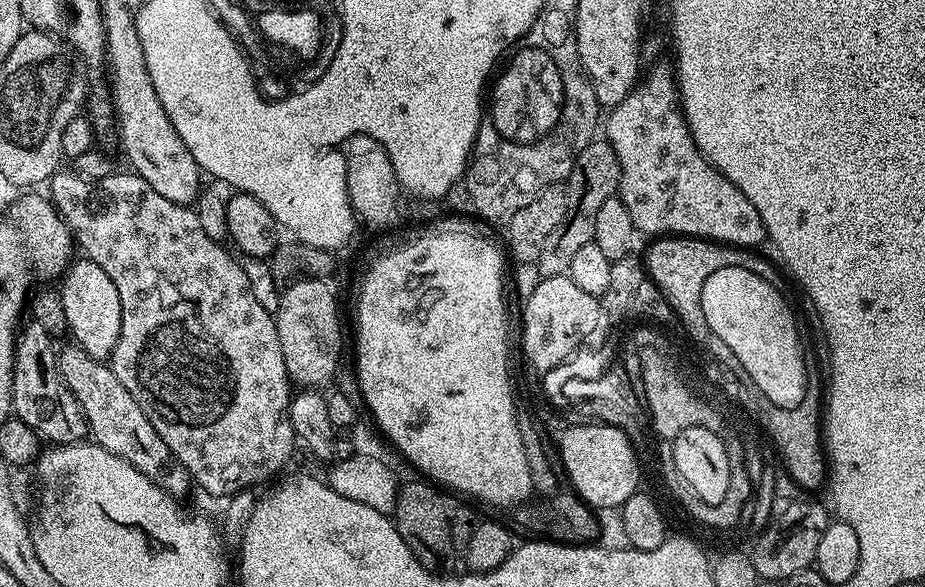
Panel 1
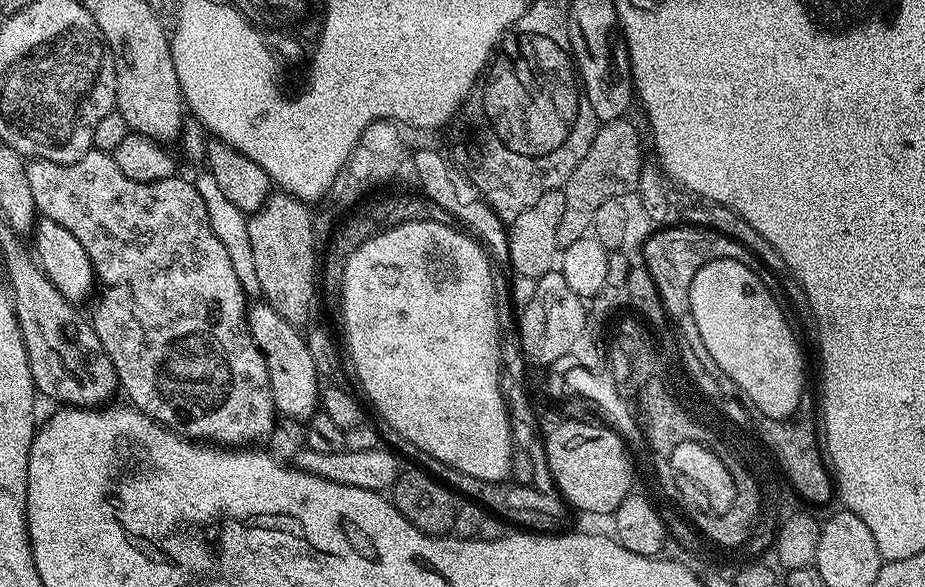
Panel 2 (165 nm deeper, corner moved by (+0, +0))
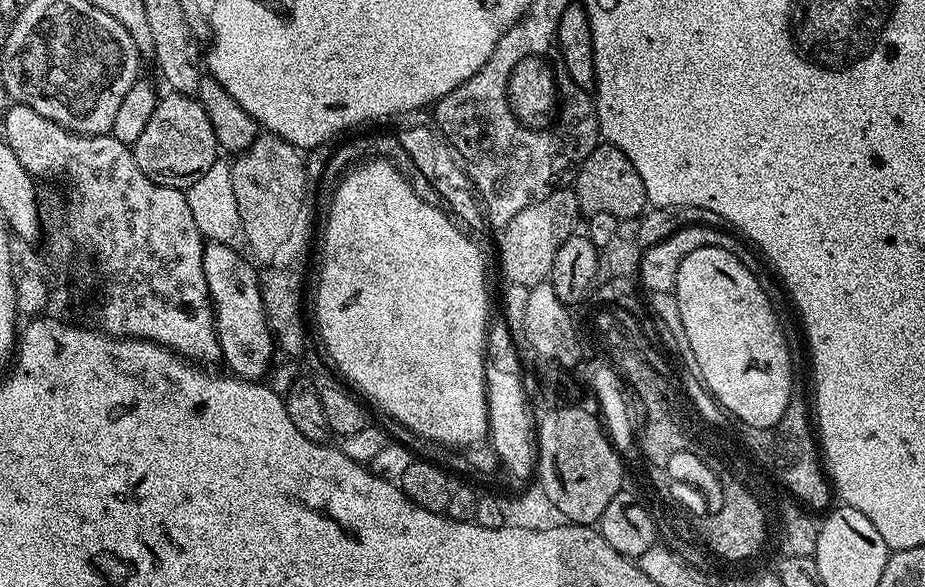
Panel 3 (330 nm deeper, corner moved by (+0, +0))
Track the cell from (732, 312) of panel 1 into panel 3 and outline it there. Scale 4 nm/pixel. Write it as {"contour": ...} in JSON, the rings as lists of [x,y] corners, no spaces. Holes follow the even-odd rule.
{"contour":[[[702,246],[702,250],[694,250],[682,258],[682,266],[678,266],[678,278],[674,295],[678,302],[678,314],[682,314],[682,330],[686,330],[686,338],[690,341],[691,358],[698,362],[698,366],[703,368],[702,374],[706,378],[704,384],[708,392],[715,397],[724,412],[731,414],[742,423],[748,423],[752,427],[773,429],[776,423],[784,416],[784,411],[788,408],[790,398],[794,395],[792,388],[792,356],[788,353],[788,340],[784,337],[784,332],[780,329],[780,320],[776,317],[776,312],[772,309],[772,304],[768,301],[768,296],[764,293],[764,288],[760,285],[760,280],[740,261],[741,257],[730,250],[722,250],[718,246]]]}

